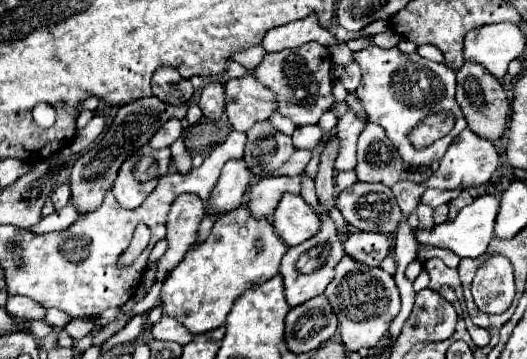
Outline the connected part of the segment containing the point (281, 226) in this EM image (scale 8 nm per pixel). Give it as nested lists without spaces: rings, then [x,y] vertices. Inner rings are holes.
[[[290,194],[280,200],[272,224],[286,246],[298,246],[320,232],[318,214],[300,196]]]

